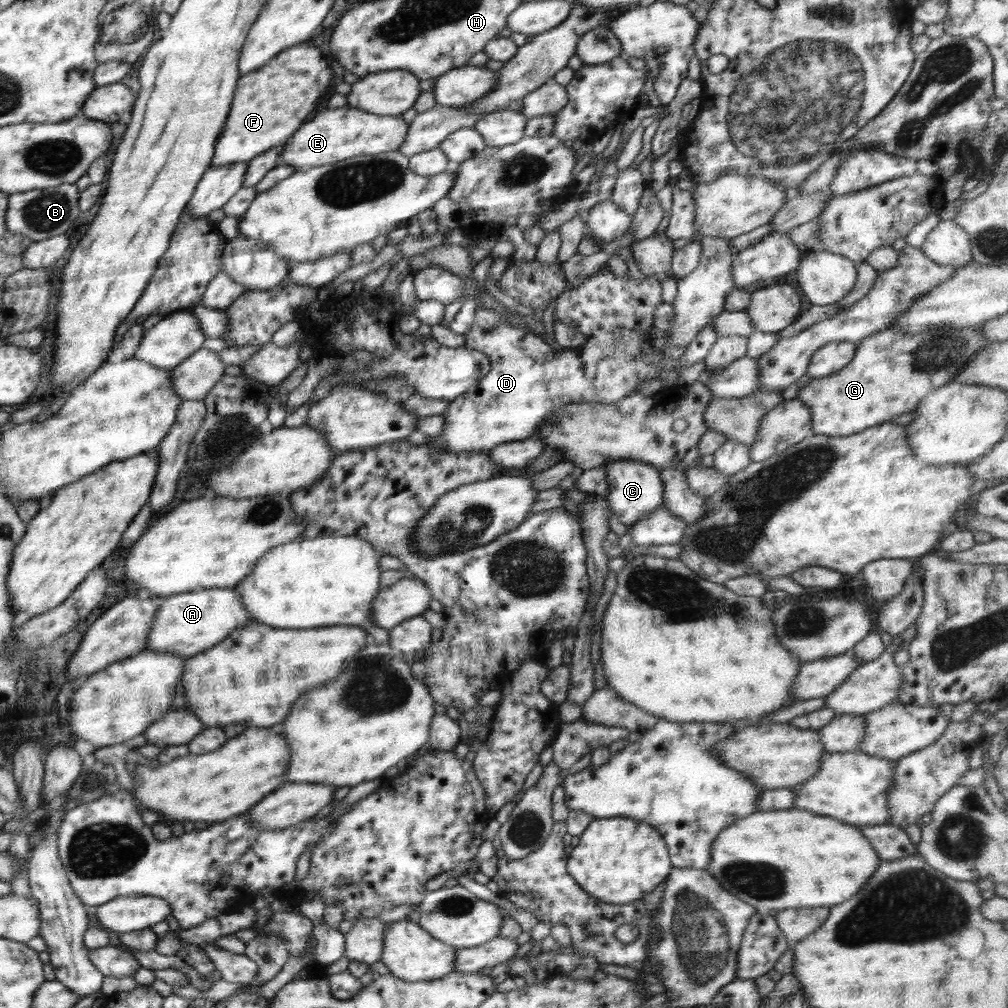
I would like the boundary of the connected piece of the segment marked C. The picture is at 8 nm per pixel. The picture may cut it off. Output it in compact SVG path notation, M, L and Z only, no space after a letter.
M615 461L602 466L606 469L606 479L608 479L608 504L616 520L628 526L634 526L640 520L647 518L652 512L664 504L664 481L660 476L660 471L653 465L639 461Z

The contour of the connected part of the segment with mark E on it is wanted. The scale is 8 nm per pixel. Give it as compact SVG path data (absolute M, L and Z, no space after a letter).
M340 107L320 111L316 118L302 124L284 145L276 164L289 164L298 170L337 163L353 156L377 155L398 151L404 144L409 125L401 115L377 115L360 107Z

